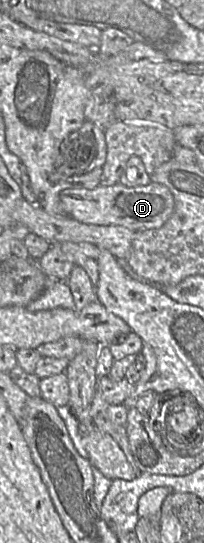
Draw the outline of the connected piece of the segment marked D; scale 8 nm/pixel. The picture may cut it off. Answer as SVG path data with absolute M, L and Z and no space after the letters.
M151 182L148 185L128 187L117 183L94 189L67 189L60 193L63 211L73 219L91 225L117 225L134 232L163 226L174 212L174 197L168 187Z

